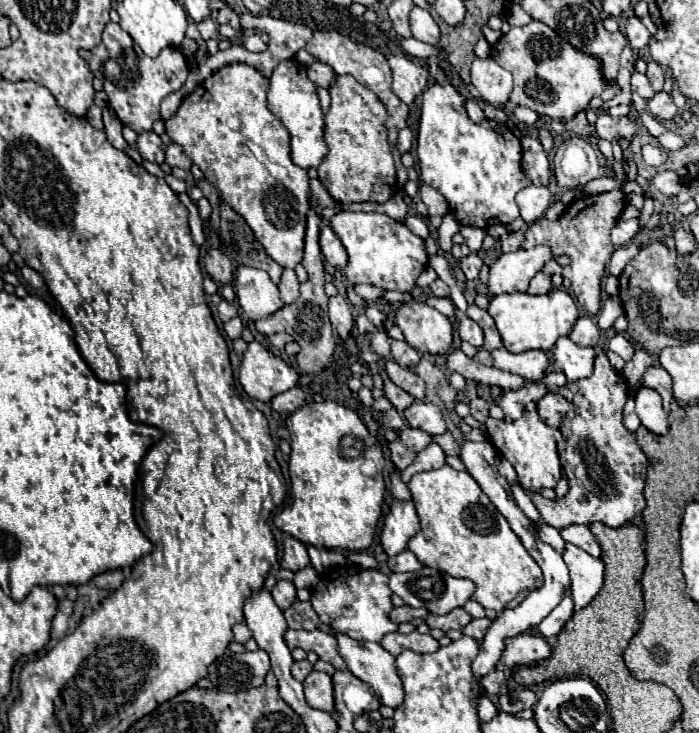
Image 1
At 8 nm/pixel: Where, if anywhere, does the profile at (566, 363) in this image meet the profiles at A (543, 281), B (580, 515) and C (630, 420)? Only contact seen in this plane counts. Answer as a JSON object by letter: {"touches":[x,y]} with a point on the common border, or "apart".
{"A":"apart","B":{"touches":[590,373]},"C":"apart"}

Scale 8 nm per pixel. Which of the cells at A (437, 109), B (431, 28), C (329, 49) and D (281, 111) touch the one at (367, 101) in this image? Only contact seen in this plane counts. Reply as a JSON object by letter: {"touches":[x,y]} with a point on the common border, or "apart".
{"A":"apart","B":"apart","C":{"touches":[384,123]},"D":{"touches":[325,141]}}

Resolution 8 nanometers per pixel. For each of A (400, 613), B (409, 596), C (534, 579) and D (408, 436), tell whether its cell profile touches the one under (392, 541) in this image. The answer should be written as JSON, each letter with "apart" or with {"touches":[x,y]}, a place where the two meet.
{"A":"apart","B":"apart","C":{"touches":[418,520]},"D":"apart"}

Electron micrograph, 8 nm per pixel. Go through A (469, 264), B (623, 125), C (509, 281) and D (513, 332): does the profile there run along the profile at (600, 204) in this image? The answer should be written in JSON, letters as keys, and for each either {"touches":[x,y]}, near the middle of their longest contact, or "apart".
{"A":"apart","B":"apart","C":{"touches":[544,244]},"D":{"touches":[574,297]}}

